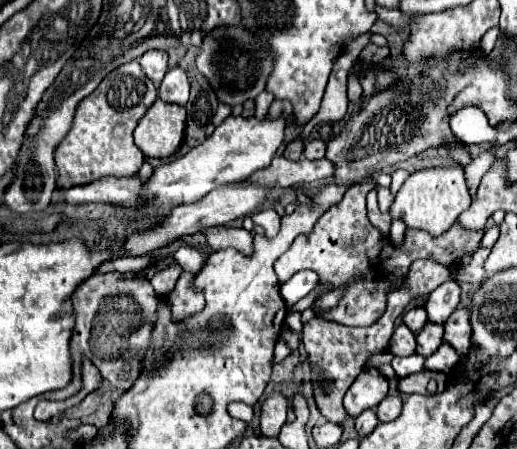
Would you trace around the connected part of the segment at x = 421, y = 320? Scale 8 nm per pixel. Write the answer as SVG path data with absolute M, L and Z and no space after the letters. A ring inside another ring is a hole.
M412 307L410 311L404 313L402 323L404 323L406 327L410 327L410 331L418 333L418 331L426 325L426 309L424 309L424 307Z

